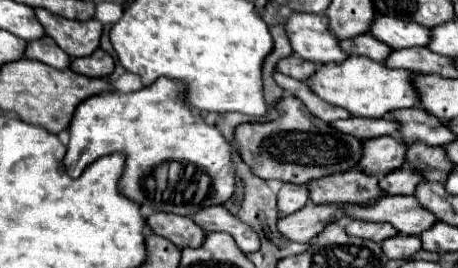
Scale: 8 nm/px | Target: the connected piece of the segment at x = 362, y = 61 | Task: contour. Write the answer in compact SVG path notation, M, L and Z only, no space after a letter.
M351 55L341 63L327 63L317 69L317 73L307 81L313 91L337 107L347 109L353 117L383 117L391 111L419 105L421 95L415 87L415 77L419 73L405 69L389 69L385 63L377 63L369 57Z

